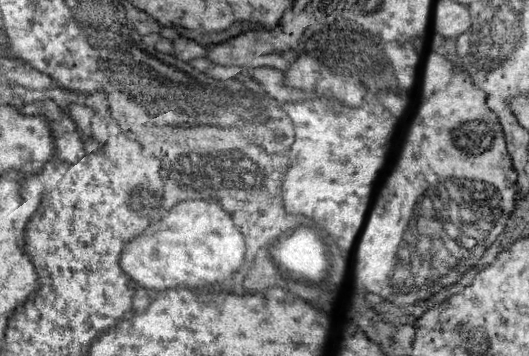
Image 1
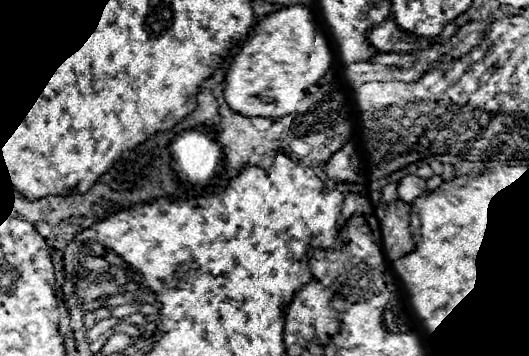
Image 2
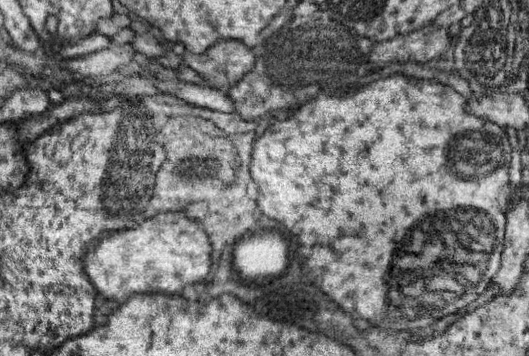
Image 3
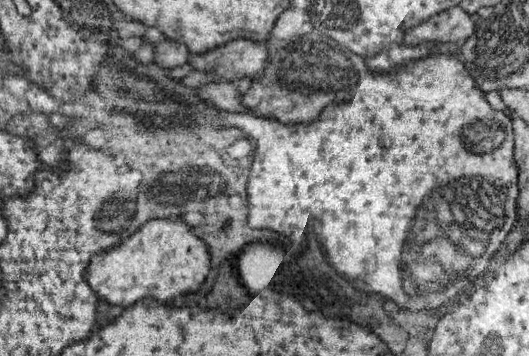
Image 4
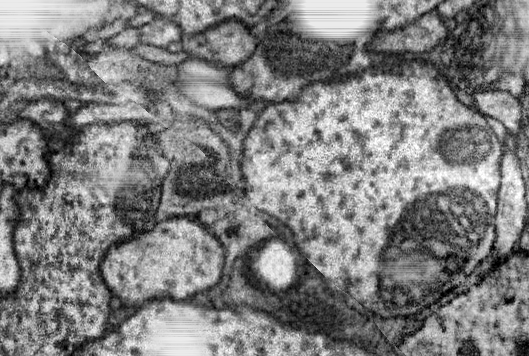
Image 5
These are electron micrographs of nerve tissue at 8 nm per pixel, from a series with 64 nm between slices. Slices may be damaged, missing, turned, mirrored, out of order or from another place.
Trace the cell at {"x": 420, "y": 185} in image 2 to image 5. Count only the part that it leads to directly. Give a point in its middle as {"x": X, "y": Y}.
{"x": 160, "y": 32}

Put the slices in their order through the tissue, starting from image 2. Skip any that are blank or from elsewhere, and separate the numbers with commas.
2, 1, 4, 5, 3

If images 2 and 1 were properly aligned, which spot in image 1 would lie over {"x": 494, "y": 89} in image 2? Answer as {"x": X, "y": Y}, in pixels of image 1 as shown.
{"x": 56, "y": 31}

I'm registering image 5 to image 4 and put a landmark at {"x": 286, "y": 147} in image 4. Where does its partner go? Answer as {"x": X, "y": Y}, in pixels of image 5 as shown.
{"x": 282, "y": 123}

